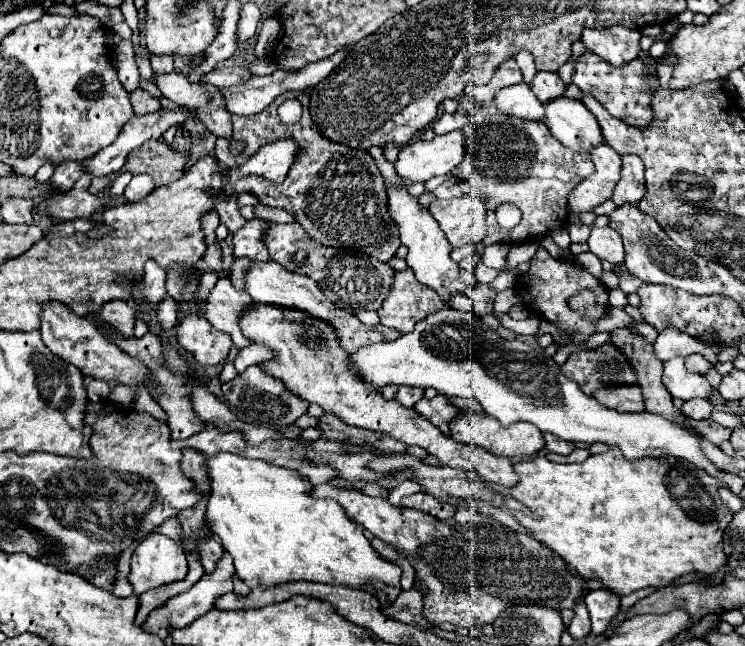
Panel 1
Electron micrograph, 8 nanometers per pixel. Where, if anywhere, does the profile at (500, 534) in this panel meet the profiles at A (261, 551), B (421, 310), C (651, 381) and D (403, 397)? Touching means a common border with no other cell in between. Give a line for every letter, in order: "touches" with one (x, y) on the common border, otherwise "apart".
A: touches (340, 505)
B: apart
C: apart
D: apart

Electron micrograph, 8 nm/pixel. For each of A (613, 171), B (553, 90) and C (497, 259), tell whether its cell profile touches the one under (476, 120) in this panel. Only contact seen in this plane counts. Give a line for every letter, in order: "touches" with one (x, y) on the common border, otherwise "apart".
A: touches (579, 183)
B: apart
C: touches (498, 242)

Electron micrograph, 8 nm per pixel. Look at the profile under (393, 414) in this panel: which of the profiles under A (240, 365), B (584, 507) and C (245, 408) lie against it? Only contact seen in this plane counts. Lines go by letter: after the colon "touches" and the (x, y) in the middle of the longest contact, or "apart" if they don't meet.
A: touches (266, 347)
B: touches (517, 474)
C: touches (284, 384)

